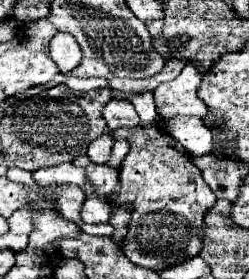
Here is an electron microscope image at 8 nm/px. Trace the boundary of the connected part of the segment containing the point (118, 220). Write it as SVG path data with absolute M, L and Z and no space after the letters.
M115 207L115 215L113 215L113 219L109 221L113 227L115 227L115 233L111 235L117 243L121 243L121 239L125 237L125 233L127 233L127 223L129 223L129 211L125 211L127 207Z

